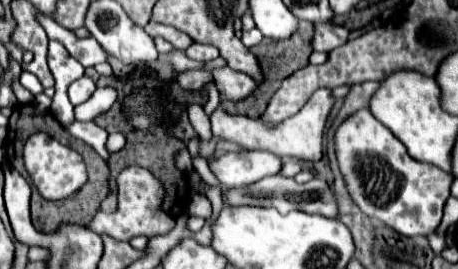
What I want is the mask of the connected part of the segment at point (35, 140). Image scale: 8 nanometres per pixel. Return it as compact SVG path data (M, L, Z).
M41 131L33 133L27 139L27 143L23 147L23 163L25 163L25 169L27 169L35 189L39 191L39 195L49 201L67 199L87 183L87 167L85 167L83 157L77 151L73 151L71 147L61 145L57 139L49 137L47 133L41 133Z

